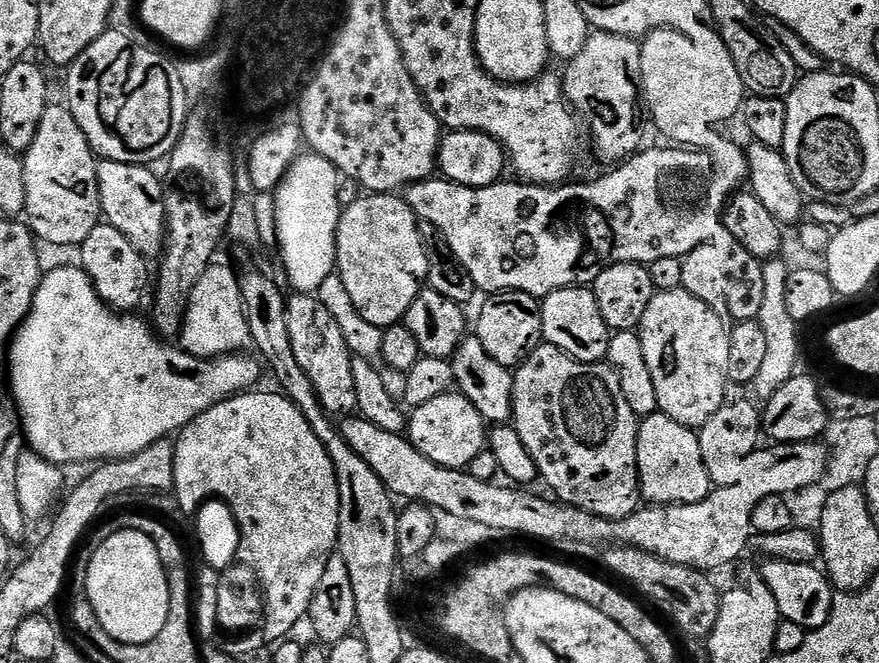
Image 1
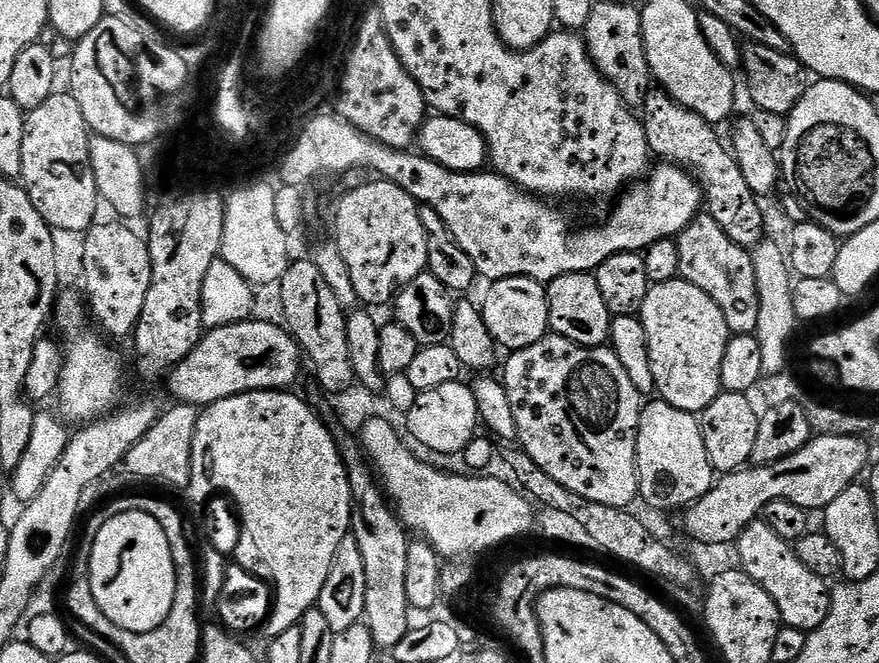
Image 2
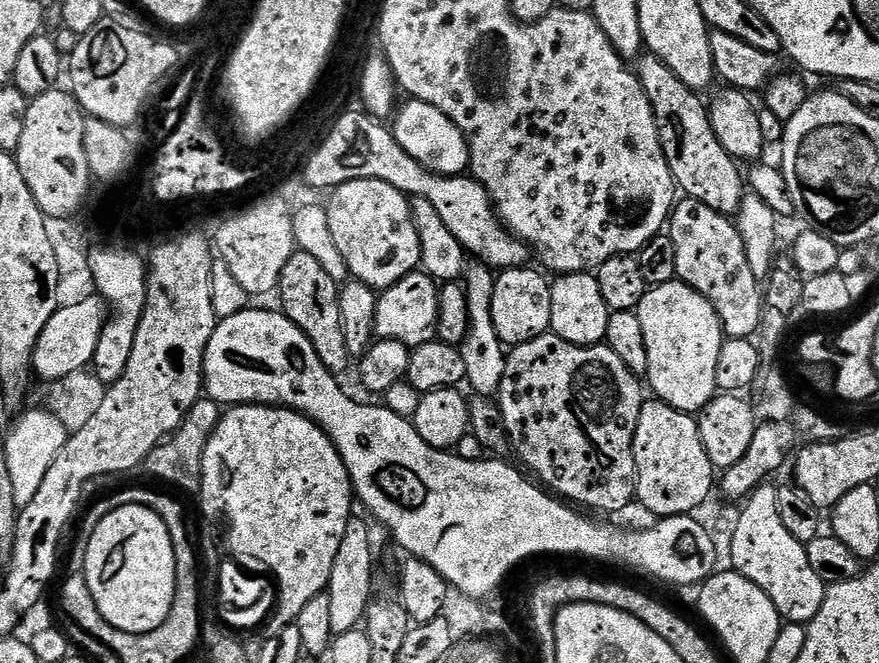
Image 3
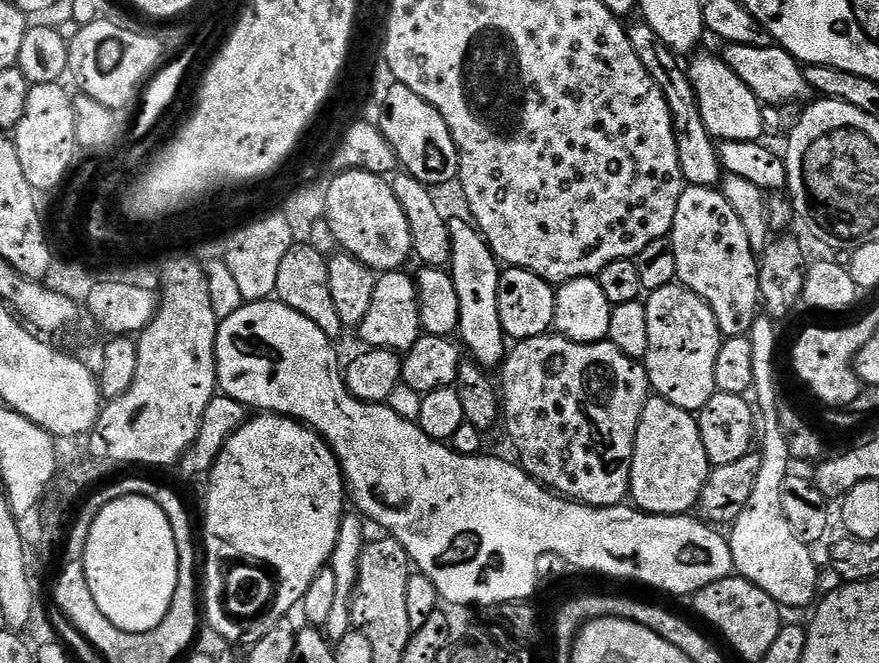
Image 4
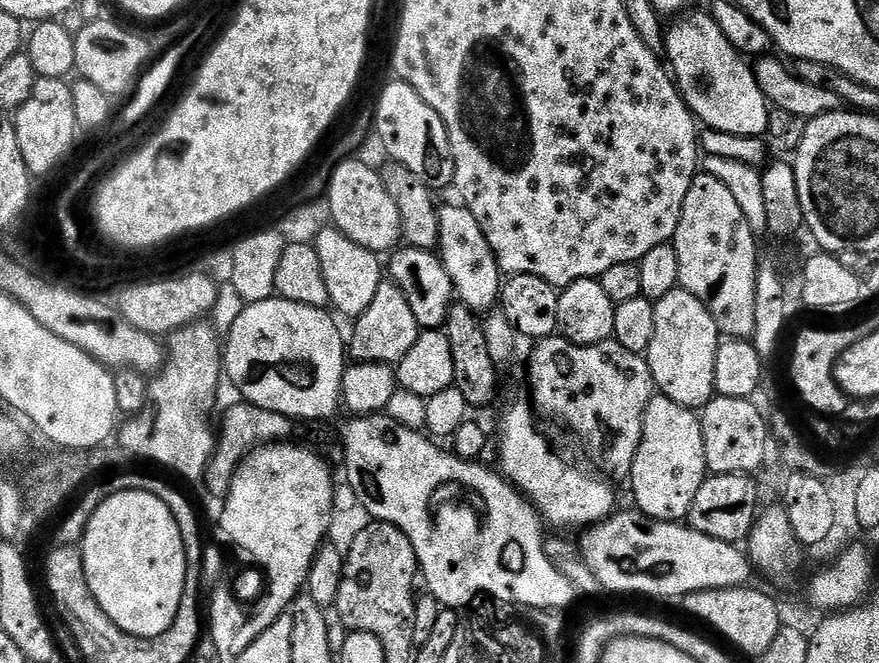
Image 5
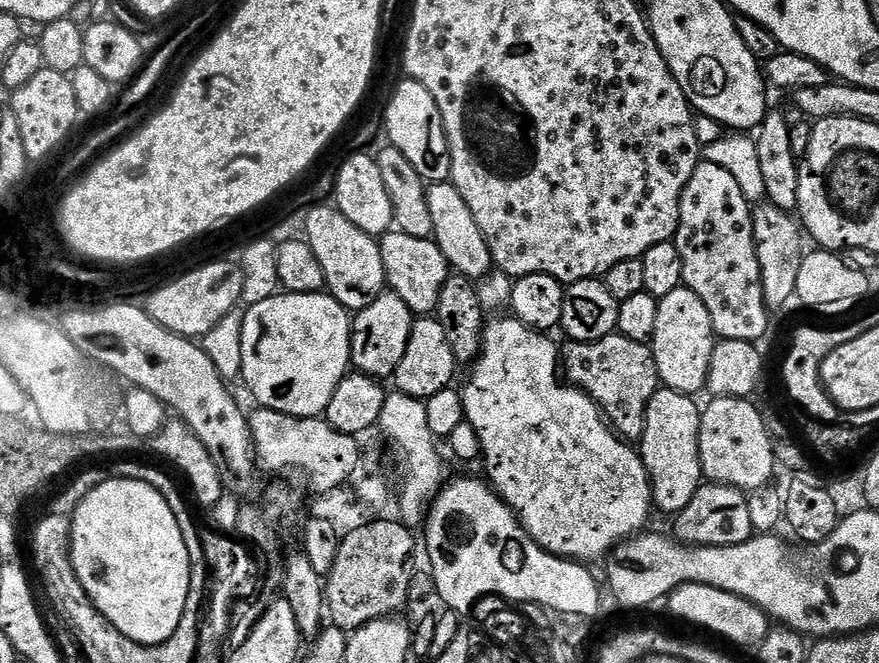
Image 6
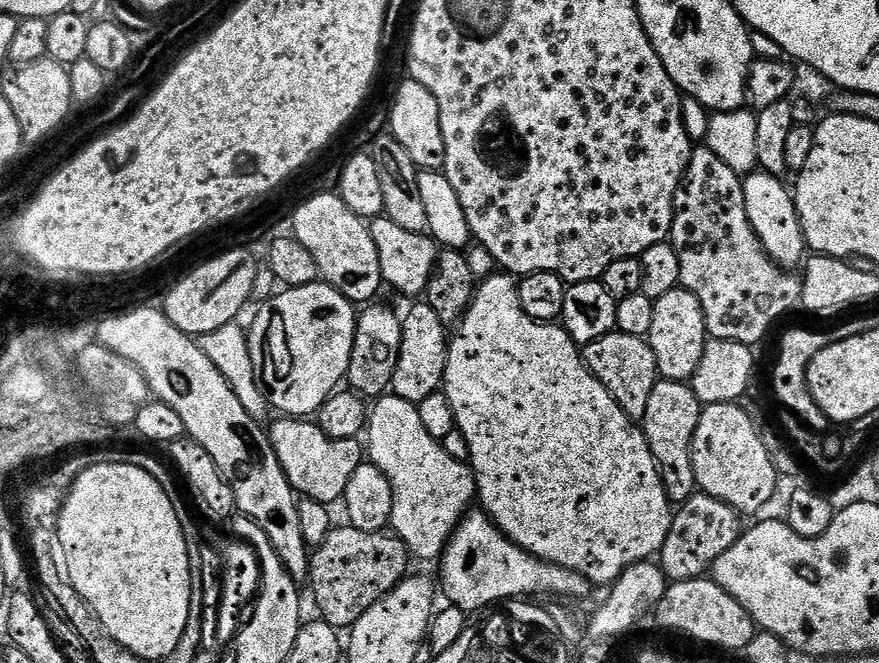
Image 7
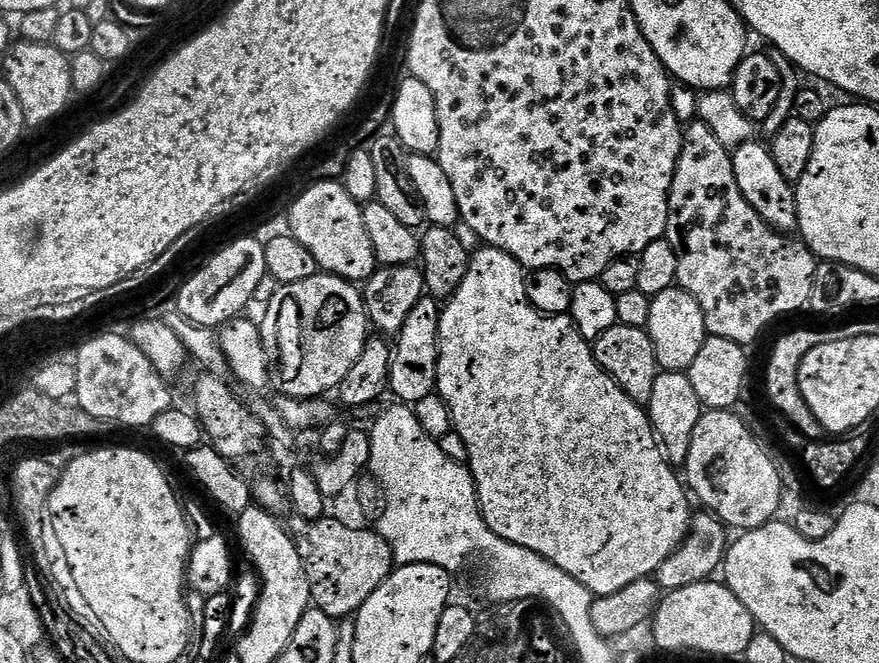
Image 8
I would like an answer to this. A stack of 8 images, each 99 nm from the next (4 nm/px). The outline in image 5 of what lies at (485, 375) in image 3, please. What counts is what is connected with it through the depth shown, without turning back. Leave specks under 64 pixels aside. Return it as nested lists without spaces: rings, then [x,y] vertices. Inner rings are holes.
[[[455,203],[440,208],[438,255],[446,266],[446,274],[450,274],[459,303],[465,304],[469,310],[477,314],[487,314],[497,307],[501,299],[502,273],[494,250],[490,250],[490,242],[486,242],[486,234],[482,226],[478,226],[474,214],[470,214],[470,210],[464,207],[463,203]]]

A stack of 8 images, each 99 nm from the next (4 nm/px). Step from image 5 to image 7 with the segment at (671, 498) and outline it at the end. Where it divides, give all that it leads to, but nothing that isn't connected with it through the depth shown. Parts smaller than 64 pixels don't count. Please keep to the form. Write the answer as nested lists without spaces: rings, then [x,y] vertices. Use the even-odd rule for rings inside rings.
[[[657,379],[654,390],[650,390],[650,402],[646,406],[646,414],[642,421],[644,436],[648,440],[648,449],[652,451],[652,457],[660,466],[660,474],[668,490],[669,497],[673,501],[683,502],[697,491],[696,475],[692,465],[692,443],[694,434],[698,430],[698,418],[702,411],[700,399],[694,394],[691,383],[682,380]]]

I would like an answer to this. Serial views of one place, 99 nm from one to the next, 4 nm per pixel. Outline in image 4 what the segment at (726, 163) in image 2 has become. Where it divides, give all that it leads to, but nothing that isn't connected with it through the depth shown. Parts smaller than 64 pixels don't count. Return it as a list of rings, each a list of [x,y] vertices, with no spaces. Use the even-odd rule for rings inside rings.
[[[636,18],[631,23],[627,25],[630,46],[634,46],[634,54],[638,54],[642,66],[646,66],[650,78],[654,78],[658,90],[662,90],[672,111],[672,125],[676,130],[678,156],[682,162],[685,181],[689,185],[717,187],[722,180],[718,144],[708,132],[706,122],[702,122],[696,91],[685,65],[683,63],[680,65],[681,57],[673,52],[670,46],[666,46],[666,42],[662,42],[662,38],[658,38],[658,34],[654,34],[654,30],[650,30],[650,26],[644,19]]]

